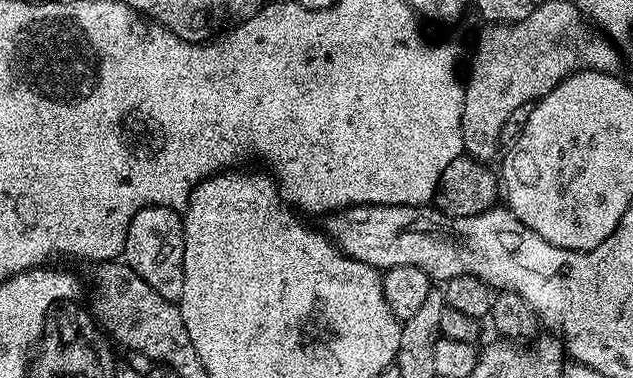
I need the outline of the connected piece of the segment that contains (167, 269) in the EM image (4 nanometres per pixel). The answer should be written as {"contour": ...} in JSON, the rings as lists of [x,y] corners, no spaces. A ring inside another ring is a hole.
{"contour":[[[147,206],[131,218],[127,228],[123,261],[163,299],[171,302],[180,299],[184,256],[184,224],[179,211],[168,206]]]}

